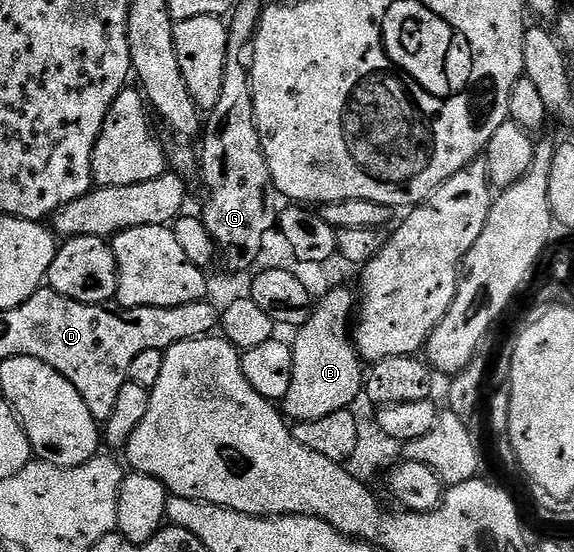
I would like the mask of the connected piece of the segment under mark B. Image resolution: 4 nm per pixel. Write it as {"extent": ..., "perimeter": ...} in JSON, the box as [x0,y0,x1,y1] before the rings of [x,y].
{"extent":[282,287,366,421],"perimeter":[[[336,287],[324,296],[312,308],[310,321],[295,332],[296,339],[291,340],[292,356],[294,357],[294,377],[290,377],[290,393],[282,401],[282,411],[289,420],[319,421],[321,417],[330,417],[330,413],[347,411],[356,398],[361,398],[366,378],[366,367],[354,342],[354,312],[358,307],[358,299],[348,287]]]}

